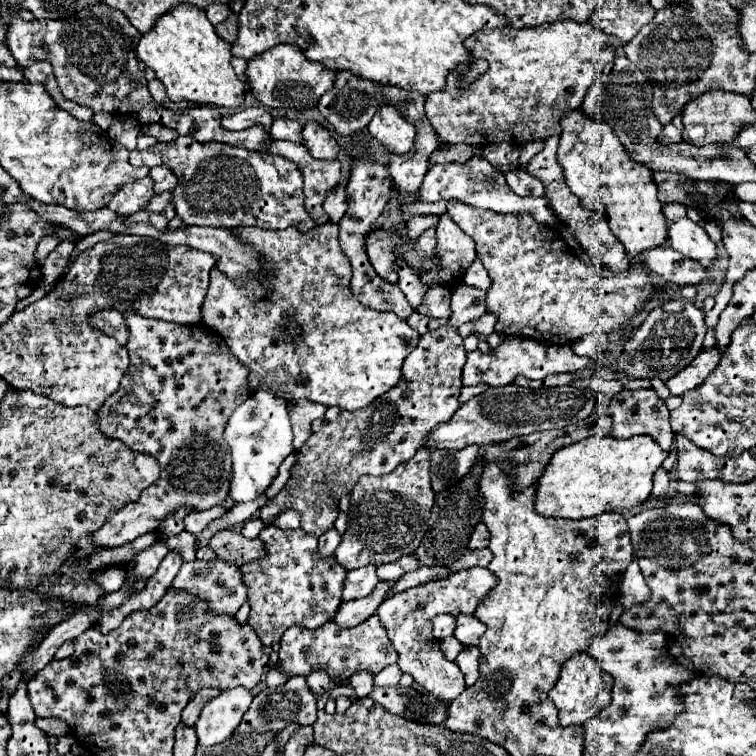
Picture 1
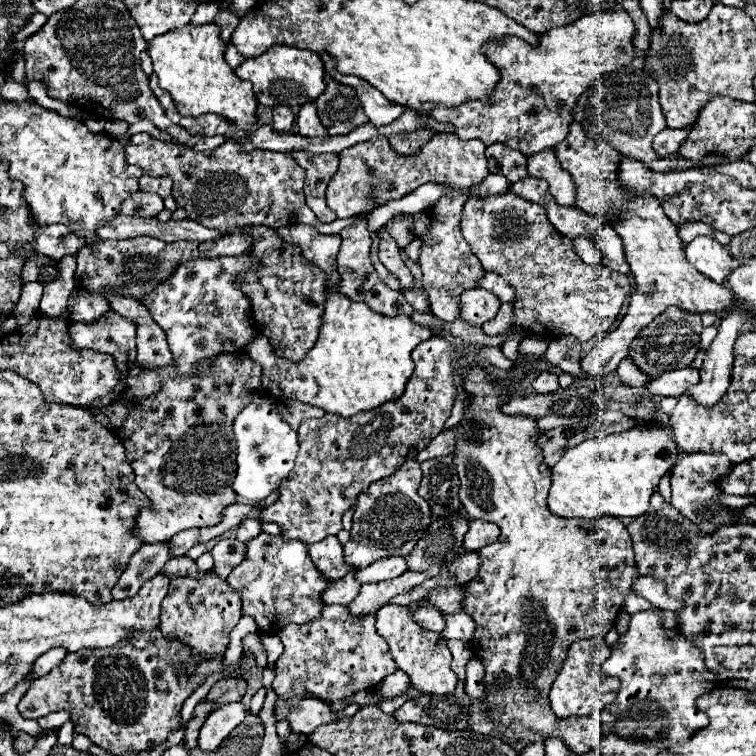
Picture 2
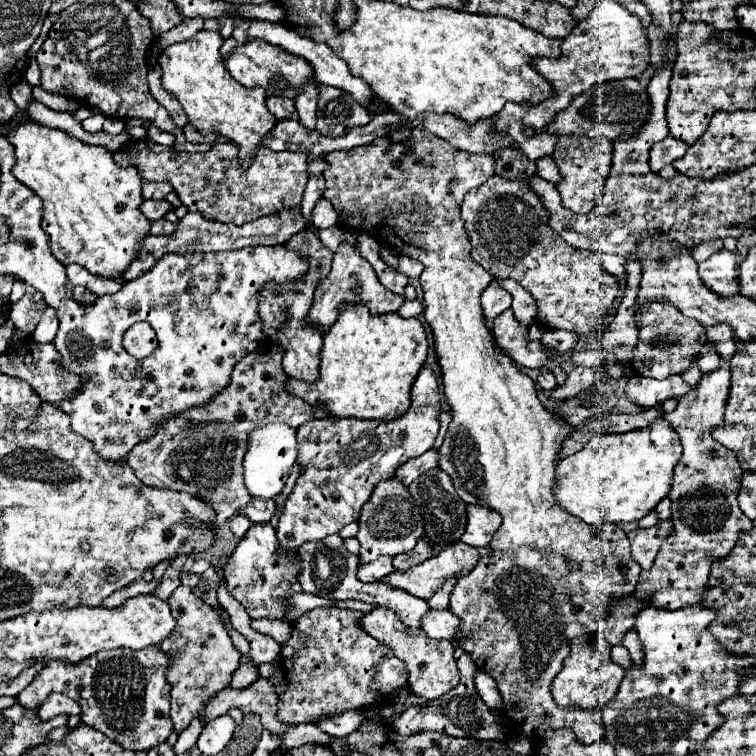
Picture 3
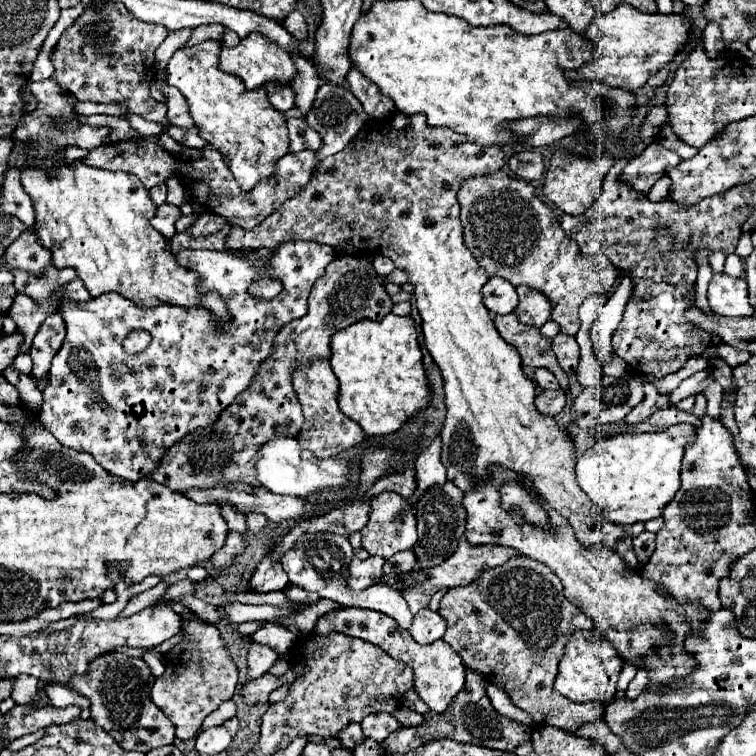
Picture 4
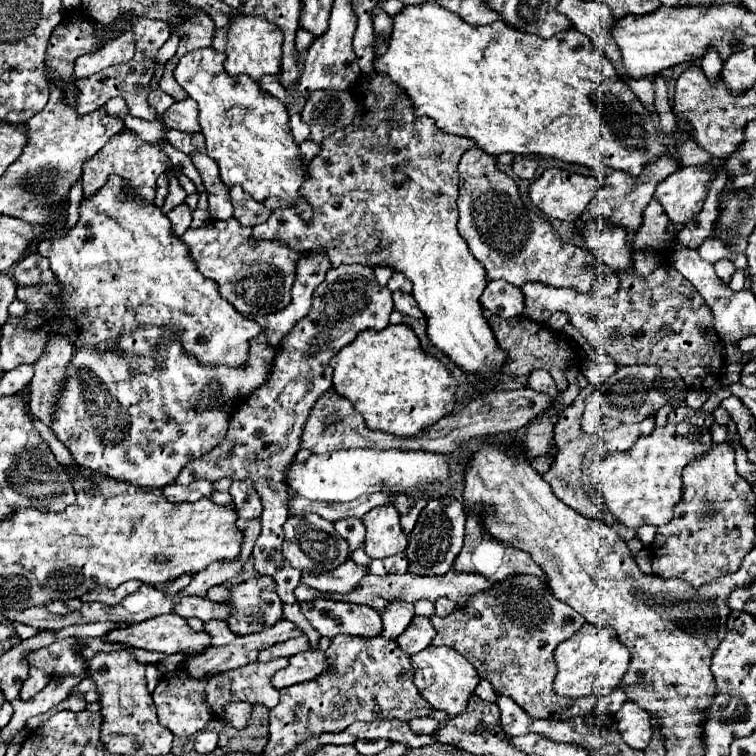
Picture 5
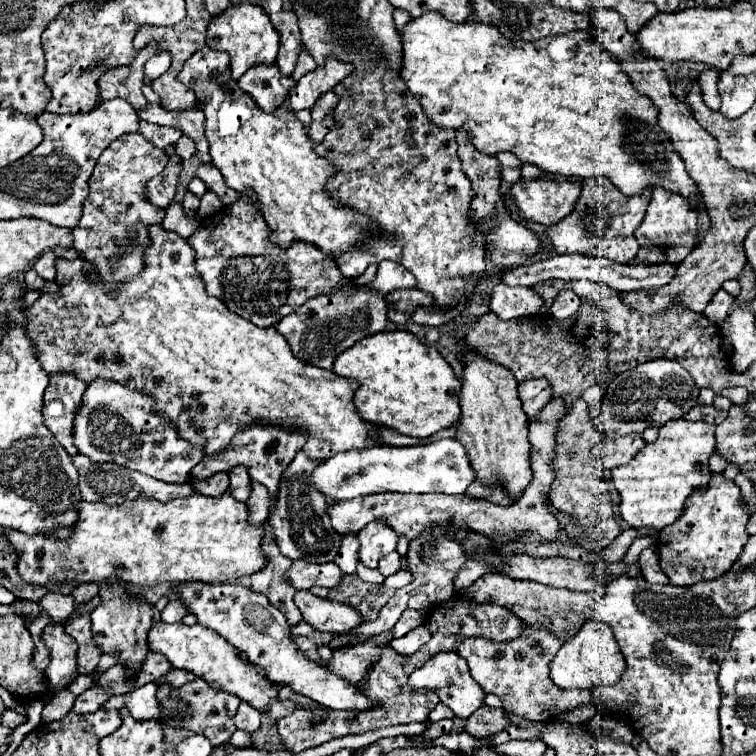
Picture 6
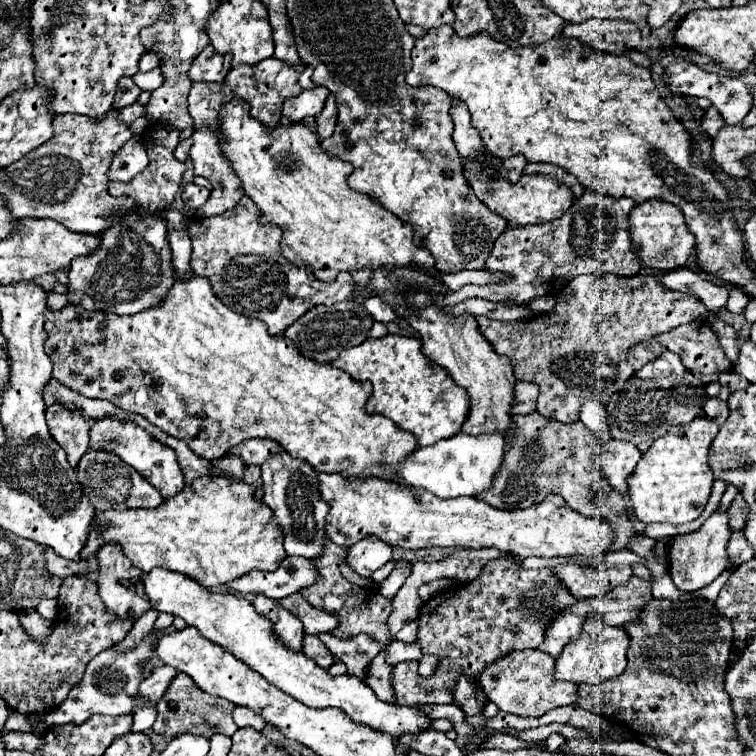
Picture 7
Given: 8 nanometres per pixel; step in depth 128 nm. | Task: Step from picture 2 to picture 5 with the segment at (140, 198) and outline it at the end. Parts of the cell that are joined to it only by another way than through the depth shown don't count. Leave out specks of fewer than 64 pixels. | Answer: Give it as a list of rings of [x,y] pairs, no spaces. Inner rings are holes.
[[[180,204],[180,206],[176,206],[168,212],[168,218],[170,218],[170,224],[172,224],[174,236],[182,236],[192,222],[192,212],[186,204]]]

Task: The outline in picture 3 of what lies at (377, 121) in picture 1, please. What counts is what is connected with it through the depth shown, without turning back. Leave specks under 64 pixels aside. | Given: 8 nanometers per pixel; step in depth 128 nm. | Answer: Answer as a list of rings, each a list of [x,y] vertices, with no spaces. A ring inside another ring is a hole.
[[[232,16],[232,18],[234,18],[234,24],[236,24],[236,26],[234,26],[234,38],[236,38],[238,44],[244,44],[248,38],[250,38],[250,40],[260,38],[260,40],[266,40],[266,42],[270,42],[270,44],[276,44],[276,46],[284,48],[286,52],[292,52],[292,54],[296,54],[296,56],[308,60],[308,62],[312,64],[312,68],[314,68],[314,72],[316,72],[316,80],[318,80],[320,84],[336,86],[336,88],[342,88],[342,90],[350,92],[366,110],[372,110],[372,108],[376,106],[376,108],[378,108],[378,114],[386,114],[386,112],[388,112],[388,106],[386,106],[382,100],[378,100],[378,96],[374,94],[374,90],[370,88],[370,84],[366,84],[362,78],[352,76],[352,74],[348,72],[348,64],[346,64],[344,60],[340,60],[340,58],[332,52],[332,48],[328,48],[326,44],[318,44],[318,42],[314,42],[314,40],[308,40],[308,38],[304,38],[304,36],[300,36],[300,34],[296,34],[296,32],[284,28],[282,24],[272,24],[272,22],[262,22],[262,20],[242,20],[242,18],[236,18],[236,16]]]

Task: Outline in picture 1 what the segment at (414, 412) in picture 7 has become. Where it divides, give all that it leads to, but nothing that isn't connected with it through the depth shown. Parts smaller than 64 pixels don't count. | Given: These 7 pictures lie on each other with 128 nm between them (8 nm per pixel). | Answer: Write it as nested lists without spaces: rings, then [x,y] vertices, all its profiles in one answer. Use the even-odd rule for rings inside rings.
[[[320,224],[308,232],[298,232],[292,226],[284,230],[246,226],[230,228],[230,232],[256,252],[262,272],[236,284],[230,276],[212,270],[210,288],[202,302],[202,322],[218,332],[240,364],[250,370],[248,388],[252,392],[264,390],[288,402],[306,398],[324,406],[360,410],[400,382],[404,358],[416,348],[420,334],[394,312],[376,312],[356,300],[350,290],[352,266],[338,244],[336,224]],[[288,320],[294,320],[302,330],[296,338],[288,332]]]

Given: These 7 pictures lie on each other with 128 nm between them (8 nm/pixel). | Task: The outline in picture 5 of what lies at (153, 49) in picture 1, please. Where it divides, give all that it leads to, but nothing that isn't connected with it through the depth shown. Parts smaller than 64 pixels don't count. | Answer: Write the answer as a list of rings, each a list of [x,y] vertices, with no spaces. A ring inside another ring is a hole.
[[[214,48],[184,54],[176,64],[174,78],[198,102],[206,154],[220,166],[222,182],[226,186],[240,184],[244,192],[272,210],[296,204],[298,212],[308,220],[312,210],[298,196],[298,188],[306,180],[306,166],[300,166],[300,152],[290,134],[286,106],[258,84],[252,84],[248,76],[228,76],[224,72],[224,54]]]

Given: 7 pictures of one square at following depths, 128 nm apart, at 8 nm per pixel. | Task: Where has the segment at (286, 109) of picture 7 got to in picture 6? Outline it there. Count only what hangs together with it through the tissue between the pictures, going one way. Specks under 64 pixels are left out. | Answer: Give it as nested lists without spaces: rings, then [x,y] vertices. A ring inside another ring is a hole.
[[[328,56],[324,66],[318,66],[316,70],[304,74],[290,90],[290,108],[294,112],[302,108],[312,108],[320,94],[334,90],[334,86],[342,82],[352,70],[354,66],[350,62],[340,62],[338,58]]]

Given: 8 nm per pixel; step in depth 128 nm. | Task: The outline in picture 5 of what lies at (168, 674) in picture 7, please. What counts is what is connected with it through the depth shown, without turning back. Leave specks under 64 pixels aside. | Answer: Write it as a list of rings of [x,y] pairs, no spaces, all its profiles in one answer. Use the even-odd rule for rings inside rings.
[[[280,620],[270,628],[264,628],[264,632],[252,632],[244,636],[236,636],[230,644],[208,648],[202,654],[196,654],[186,660],[186,670],[194,678],[202,678],[206,674],[226,672],[240,666],[246,666],[256,660],[256,654],[262,648],[268,648],[276,642],[284,642],[288,638],[296,638],[302,632],[288,620]]]

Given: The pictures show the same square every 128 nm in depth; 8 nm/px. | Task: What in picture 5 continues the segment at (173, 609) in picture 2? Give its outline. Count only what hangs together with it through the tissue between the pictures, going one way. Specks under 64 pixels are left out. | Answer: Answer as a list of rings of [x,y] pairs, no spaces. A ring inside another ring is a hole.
[[[178,666],[174,672],[166,672],[158,686],[152,692],[156,710],[158,710],[158,720],[162,726],[172,730],[174,736],[178,738],[190,738],[206,728],[206,724],[212,720],[212,708],[206,702],[206,684],[212,676],[204,678],[194,678],[186,672],[184,666]]]

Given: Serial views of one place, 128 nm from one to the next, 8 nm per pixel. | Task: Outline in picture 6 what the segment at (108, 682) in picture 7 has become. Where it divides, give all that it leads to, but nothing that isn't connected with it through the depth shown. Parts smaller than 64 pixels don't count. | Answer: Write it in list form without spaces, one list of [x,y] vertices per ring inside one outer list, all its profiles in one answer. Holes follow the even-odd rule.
[[[94,676],[94,684],[92,684],[92,688],[88,688],[86,692],[82,692],[82,694],[76,698],[76,704],[74,704],[72,710],[74,710],[76,714],[96,712],[106,700],[108,700],[108,694],[104,694],[102,688],[96,688],[96,676]]]

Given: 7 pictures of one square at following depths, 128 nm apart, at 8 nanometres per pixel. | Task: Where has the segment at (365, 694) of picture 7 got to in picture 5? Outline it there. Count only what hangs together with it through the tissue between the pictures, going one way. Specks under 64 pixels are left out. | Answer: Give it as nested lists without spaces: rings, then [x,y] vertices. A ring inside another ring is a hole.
[[[254,576],[234,586],[228,602],[234,606],[234,616],[228,618],[228,624],[236,634],[260,632],[282,620],[282,602],[272,576]]]

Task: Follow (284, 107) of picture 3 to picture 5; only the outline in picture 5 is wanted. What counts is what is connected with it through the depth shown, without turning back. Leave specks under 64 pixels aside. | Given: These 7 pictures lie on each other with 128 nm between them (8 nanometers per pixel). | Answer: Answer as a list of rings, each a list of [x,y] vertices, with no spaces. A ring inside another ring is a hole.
[[[264,76],[264,80],[260,80],[260,86],[270,92],[272,96],[276,96],[280,102],[286,102],[286,98],[290,96],[288,90],[280,84],[280,78],[278,76]]]

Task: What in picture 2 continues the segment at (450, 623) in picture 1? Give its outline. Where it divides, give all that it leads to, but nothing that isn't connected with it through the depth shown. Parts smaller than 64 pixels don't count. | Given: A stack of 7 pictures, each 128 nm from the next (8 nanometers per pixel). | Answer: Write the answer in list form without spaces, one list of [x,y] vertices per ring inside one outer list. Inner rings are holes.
[[[422,600],[420,602],[412,602],[410,608],[412,608],[412,612],[416,612],[416,620],[420,620],[422,628],[434,630],[438,634],[444,630],[444,614],[436,612],[436,608],[426,606]]]

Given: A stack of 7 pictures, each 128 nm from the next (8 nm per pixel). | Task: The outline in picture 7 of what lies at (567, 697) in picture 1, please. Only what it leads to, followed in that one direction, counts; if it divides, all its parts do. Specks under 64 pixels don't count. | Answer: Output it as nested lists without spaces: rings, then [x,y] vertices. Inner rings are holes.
[[[590,616],[588,620],[584,620],[580,638],[568,642],[562,654],[558,656],[554,678],[576,684],[600,684],[608,678],[616,678],[626,668],[626,650],[628,650],[628,634],[622,628],[608,626],[598,616]]]

